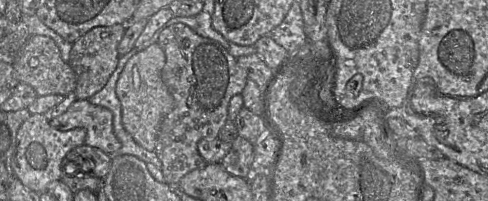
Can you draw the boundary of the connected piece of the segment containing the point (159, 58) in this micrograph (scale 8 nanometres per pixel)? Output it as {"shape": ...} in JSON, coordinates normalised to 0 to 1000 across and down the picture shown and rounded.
{"shape":[[[324,214],[273,274],[256,318],[238,413],[238,468],[250,532],[250,612],[275,697],[303,751],[316,751],[334,592],[357,537],[357,488],[336,418],[330,363],[340,279]]]}

